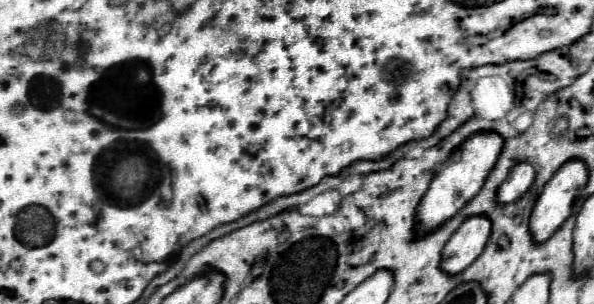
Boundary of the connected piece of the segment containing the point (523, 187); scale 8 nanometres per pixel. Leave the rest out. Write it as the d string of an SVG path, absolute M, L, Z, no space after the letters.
M517 163L497 191L499 205L517 201L533 185L533 179L535 179L535 169L529 163Z

